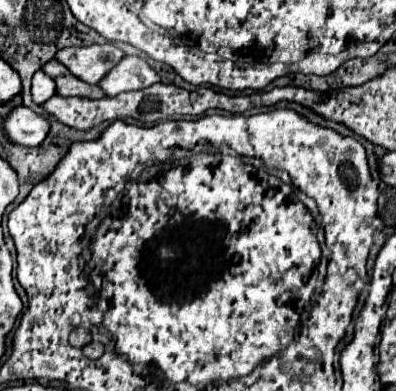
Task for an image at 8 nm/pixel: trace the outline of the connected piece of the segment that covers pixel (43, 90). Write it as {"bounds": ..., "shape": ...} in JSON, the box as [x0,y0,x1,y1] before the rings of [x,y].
{"bounds":[32,70,56,104],"shape":[[[38,70],[38,74],[34,74],[34,78],[32,78],[32,98],[34,98],[34,102],[36,104],[44,104],[54,94],[56,94],[54,80],[48,74]]]}

